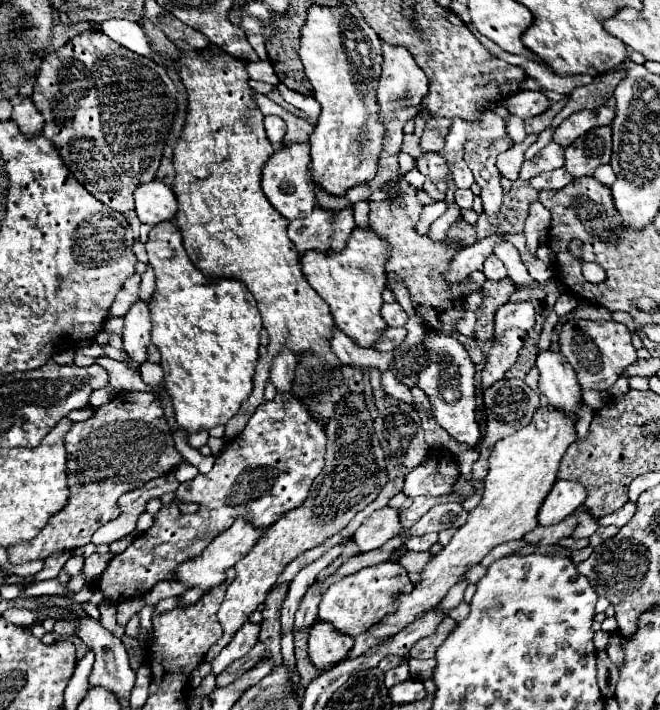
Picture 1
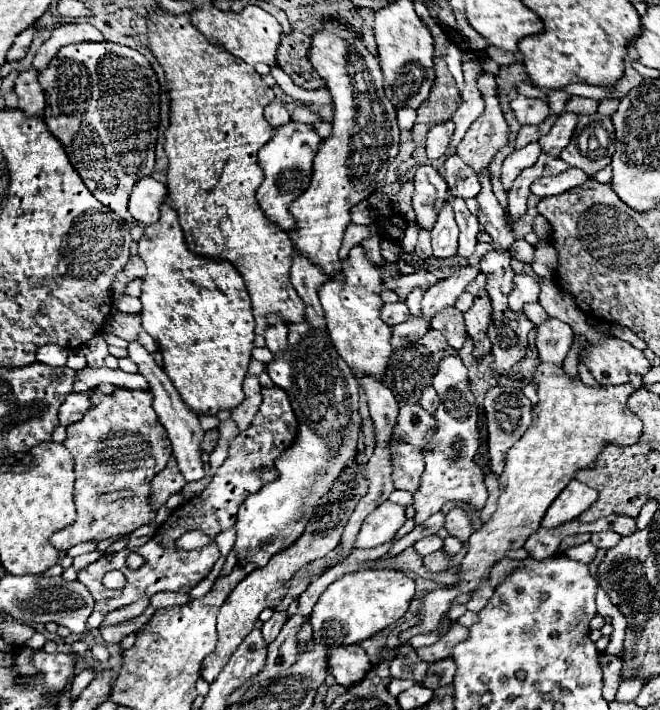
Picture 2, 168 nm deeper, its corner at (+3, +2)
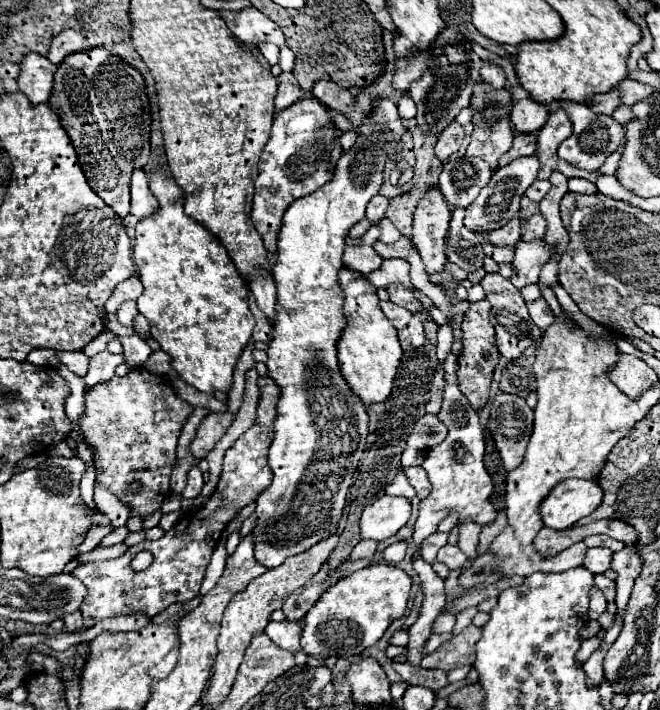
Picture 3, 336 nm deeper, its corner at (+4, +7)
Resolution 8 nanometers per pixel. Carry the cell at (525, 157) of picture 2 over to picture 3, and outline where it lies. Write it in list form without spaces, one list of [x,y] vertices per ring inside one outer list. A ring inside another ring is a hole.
[[[536,154],[516,158],[514,162],[498,168],[492,174],[490,182],[480,190],[480,196],[472,204],[472,210],[470,210],[470,206],[466,208],[464,224],[470,230],[480,230],[480,232],[484,232],[484,230],[490,232],[490,230],[496,230],[496,228],[504,226],[504,222],[508,222],[508,218],[512,218],[512,214],[516,214],[520,210],[520,198],[526,192],[526,188],[536,180],[538,170],[540,170],[540,162],[538,162]]]

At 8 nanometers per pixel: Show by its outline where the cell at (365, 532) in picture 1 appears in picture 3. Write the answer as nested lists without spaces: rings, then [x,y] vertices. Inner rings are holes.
[[[382,496],[364,508],[360,518],[360,536],[372,540],[386,540],[394,536],[410,518],[410,500],[396,496]]]

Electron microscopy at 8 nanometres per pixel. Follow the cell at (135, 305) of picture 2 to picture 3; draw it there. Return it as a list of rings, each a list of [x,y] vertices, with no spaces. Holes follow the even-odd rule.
[[[126,300],[124,304],[120,304],[116,316],[118,316],[118,322],[120,322],[120,324],[124,324],[124,326],[132,326],[132,320],[138,316],[136,302],[134,302],[134,300]]]

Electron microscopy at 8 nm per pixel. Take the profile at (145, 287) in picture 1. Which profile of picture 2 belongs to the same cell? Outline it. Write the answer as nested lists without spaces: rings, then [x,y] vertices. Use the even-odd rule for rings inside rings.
[[[113,313],[107,321],[105,321],[105,327],[103,331],[107,333],[113,333],[125,341],[133,341],[137,339],[139,331],[143,331],[143,325],[141,325],[141,315],[125,315],[125,313]]]

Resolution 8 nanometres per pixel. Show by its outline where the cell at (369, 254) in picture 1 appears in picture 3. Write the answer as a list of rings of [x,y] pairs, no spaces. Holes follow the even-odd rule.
[[[342,268],[340,286],[344,290],[344,318],[346,318],[346,328],[338,338],[340,372],[364,404],[382,402],[388,398],[392,390],[396,368],[402,358],[402,348],[396,338],[396,328],[388,322],[388,318],[380,310],[376,288],[372,282],[368,282],[366,274],[354,272],[350,268]]]

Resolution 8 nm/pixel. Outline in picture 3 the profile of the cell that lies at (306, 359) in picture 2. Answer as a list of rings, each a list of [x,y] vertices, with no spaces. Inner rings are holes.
[[[388,98],[374,100],[370,116],[362,120],[362,124],[356,128],[356,134],[358,138],[354,146],[350,150],[344,150],[338,158],[332,178],[324,186],[320,186],[320,190],[312,192],[310,196],[298,198],[288,206],[282,230],[278,234],[278,260],[272,268],[272,276],[278,288],[276,326],[272,330],[270,346],[266,350],[266,366],[268,376],[274,378],[282,394],[278,402],[278,418],[274,422],[274,440],[268,452],[268,464],[274,472],[274,480],[256,498],[256,526],[252,530],[256,560],[266,568],[280,566],[284,558],[300,554],[308,550],[308,546],[314,546],[328,534],[336,532],[342,508],[346,504],[346,490],[350,488],[362,452],[366,450],[368,414],[360,398],[344,380],[336,356],[336,342],[346,322],[342,314],[344,292],[338,284],[338,270],[342,268],[342,252],[346,248],[348,230],[364,218],[368,200],[378,194],[382,186],[384,164],[388,156],[396,150],[404,134],[396,104]]]

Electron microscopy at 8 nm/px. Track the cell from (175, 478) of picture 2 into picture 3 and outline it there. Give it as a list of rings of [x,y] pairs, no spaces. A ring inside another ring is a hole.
[[[220,412],[220,414],[208,414],[200,426],[198,426],[198,432],[194,436],[194,440],[190,442],[188,446],[188,452],[194,456],[194,458],[204,458],[212,448],[214,444],[226,434],[228,426],[232,424],[234,416],[230,412]]]

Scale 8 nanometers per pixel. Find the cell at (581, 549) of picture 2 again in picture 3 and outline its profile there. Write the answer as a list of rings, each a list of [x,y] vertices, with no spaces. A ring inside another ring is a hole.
[[[588,548],[584,554],[584,566],[594,574],[608,570],[610,560],[612,560],[612,552],[606,548]]]

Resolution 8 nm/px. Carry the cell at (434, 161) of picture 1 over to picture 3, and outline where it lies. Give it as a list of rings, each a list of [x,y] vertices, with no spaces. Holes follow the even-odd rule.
[[[430,186],[418,200],[412,224],[412,242],[418,248],[428,274],[440,272],[446,262],[444,242],[448,222],[450,222],[450,206],[444,200],[440,188]]]

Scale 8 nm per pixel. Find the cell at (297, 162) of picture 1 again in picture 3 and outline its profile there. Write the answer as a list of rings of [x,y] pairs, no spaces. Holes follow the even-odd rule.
[[[316,98],[298,100],[282,112],[276,112],[272,134],[268,144],[260,154],[256,192],[252,202],[252,222],[256,230],[262,234],[264,244],[268,244],[268,252],[276,254],[278,232],[282,226],[284,210],[300,196],[306,196],[318,190],[324,182],[328,182],[332,174],[332,166],[336,158],[340,158],[340,130],[330,122],[326,106]]]

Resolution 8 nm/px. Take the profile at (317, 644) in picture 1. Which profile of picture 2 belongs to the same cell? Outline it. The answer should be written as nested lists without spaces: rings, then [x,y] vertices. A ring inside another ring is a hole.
[[[361,645],[329,649],[329,673],[335,675],[335,681],[347,689],[361,683],[371,669],[373,663]]]

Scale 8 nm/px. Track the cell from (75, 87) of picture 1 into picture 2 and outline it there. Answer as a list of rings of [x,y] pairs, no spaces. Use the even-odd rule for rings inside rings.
[[[101,41],[101,43],[75,43],[75,45],[65,45],[61,47],[61,51],[51,59],[51,63],[47,65],[45,71],[39,73],[39,83],[45,91],[45,99],[47,99],[47,107],[45,107],[45,123],[49,127],[49,131],[63,143],[75,171],[81,175],[83,183],[87,185],[87,189],[111,211],[115,211],[119,217],[127,215],[127,201],[129,201],[129,193],[133,189],[133,185],[145,177],[151,175],[153,165],[155,165],[155,139],[157,139],[157,125],[159,125],[159,83],[157,77],[153,73],[153,69],[149,67],[147,59],[131,49],[131,47],[123,47],[117,43],[109,43],[109,41]]]

